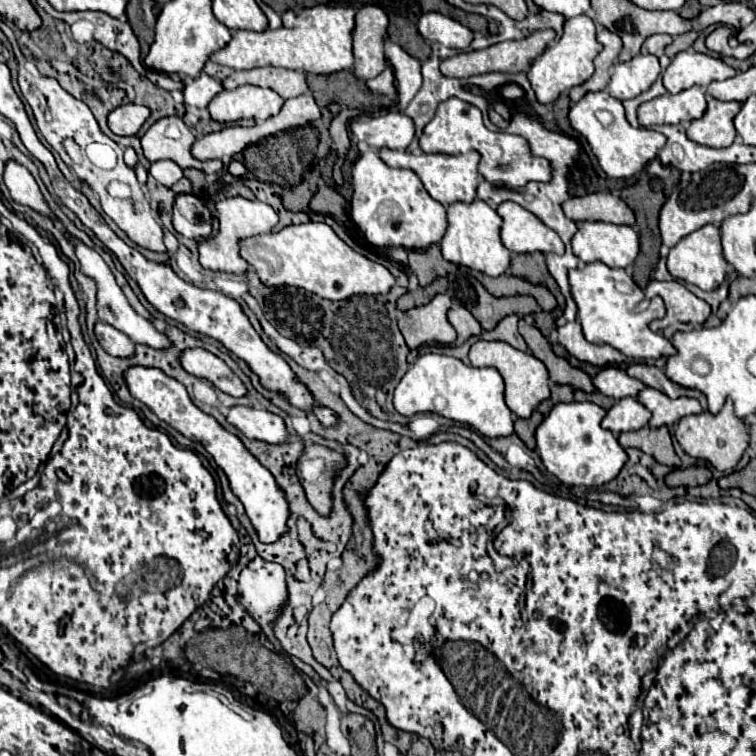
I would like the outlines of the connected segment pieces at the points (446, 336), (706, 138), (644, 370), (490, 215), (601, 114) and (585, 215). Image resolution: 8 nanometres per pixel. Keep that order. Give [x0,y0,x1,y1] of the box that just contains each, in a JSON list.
[[399,295,457,349],[687,95,741,147],[627,363,703,399],[441,199,511,277],[569,91,665,179],[563,193,635,225]]

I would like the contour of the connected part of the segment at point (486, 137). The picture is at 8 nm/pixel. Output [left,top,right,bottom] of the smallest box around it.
[419,99,553,191]

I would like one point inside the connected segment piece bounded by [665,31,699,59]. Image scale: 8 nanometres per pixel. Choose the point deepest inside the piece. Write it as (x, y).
(683, 42)

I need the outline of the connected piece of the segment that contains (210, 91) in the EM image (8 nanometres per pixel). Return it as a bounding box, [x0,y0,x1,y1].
[183,73,223,109]

